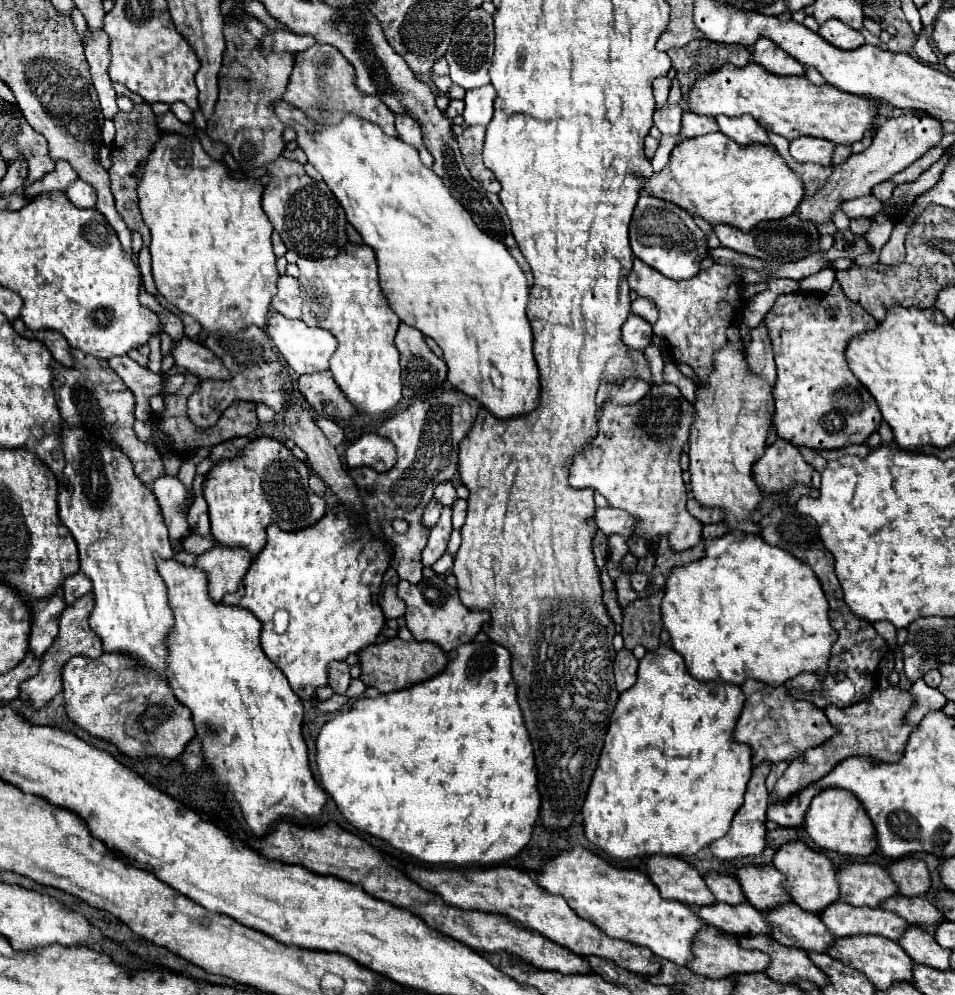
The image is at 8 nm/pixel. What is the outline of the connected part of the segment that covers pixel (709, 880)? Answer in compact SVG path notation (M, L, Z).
M707 871L703 875L707 887L711 887L711 893L715 895L715 899L719 903L743 903L743 901L727 901L727 899L745 899L739 883L729 877L729 875L721 875L715 871Z

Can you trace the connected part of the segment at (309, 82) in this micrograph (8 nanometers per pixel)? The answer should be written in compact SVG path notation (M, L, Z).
M315 43L307 51L297 53L295 67L289 77L289 85L283 95L283 101L301 109L315 123L339 123L343 115L355 113L361 119L367 119L379 125L385 131L385 135L399 137L393 125L395 115L389 111L389 107L381 99L375 99L375 95L363 95L355 87L355 71L351 63L339 53L339 49L331 45Z

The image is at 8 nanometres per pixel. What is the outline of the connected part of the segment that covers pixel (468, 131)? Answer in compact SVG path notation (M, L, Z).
M465 127L461 135L457 137L461 155L463 155L463 163L467 165L471 177L475 181L479 181L479 185L489 191L489 193L499 193L501 185L495 179L495 175L483 165L481 159L481 147L483 147L483 135L485 135L485 127Z

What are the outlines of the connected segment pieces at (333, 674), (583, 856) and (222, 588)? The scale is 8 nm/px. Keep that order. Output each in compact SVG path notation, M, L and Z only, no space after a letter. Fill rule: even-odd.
M331 661L329 663L329 687L335 693L345 693L349 683L351 683L351 675L349 675L349 665L345 661Z
M575 845L547 859L537 873L537 883L547 893L561 895L581 919L591 921L609 937L643 945L657 957L669 959L677 965L685 965L693 959L691 943L703 927L703 921L699 921L687 905L663 899L649 877L635 869L617 869L589 849Z
M217 545L197 559L197 567L205 569L209 577L209 595L213 601L221 601L225 593L231 593L239 587L247 567L253 557L247 549L241 547L223 547Z

